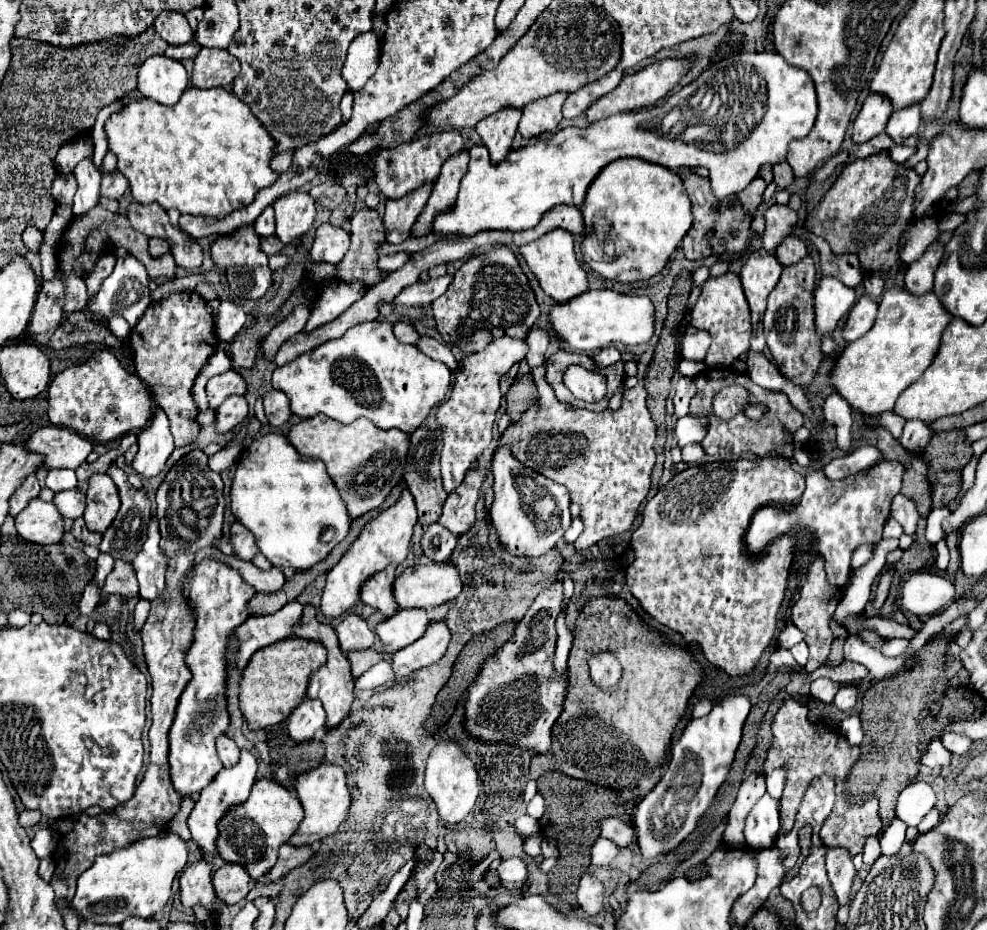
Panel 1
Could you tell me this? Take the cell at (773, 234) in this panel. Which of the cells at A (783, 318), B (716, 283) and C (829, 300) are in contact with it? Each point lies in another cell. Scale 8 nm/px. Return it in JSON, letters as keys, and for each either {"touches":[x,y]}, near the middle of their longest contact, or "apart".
{"A":"apart","B":"apart","C":"apart"}

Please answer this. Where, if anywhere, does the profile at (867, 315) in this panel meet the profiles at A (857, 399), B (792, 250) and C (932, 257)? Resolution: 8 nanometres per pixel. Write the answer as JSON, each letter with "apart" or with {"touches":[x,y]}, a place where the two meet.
{"A":{"touches":[872,325]},"B":"apart","C":"apart"}

